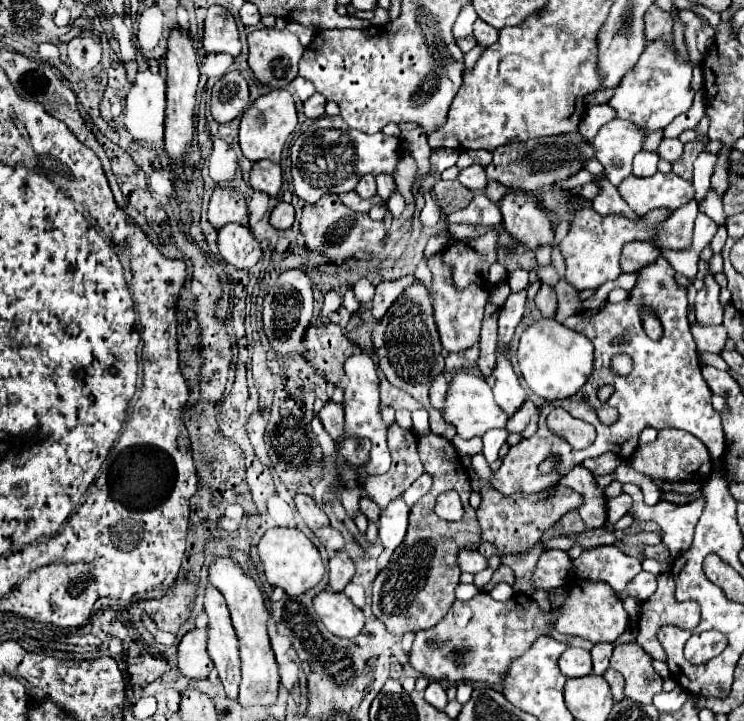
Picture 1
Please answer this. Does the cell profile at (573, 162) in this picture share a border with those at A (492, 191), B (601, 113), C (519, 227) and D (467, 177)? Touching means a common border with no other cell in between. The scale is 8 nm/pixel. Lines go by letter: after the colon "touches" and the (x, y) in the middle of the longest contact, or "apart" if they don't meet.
A: touches (500, 183)
B: touches (582, 136)
C: touches (522, 190)
D: touches (486, 173)

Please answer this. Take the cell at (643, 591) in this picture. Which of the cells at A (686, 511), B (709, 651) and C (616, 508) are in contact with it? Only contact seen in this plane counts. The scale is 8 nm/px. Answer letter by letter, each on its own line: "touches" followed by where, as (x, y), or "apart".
A: apart
B: apart
C: apart

